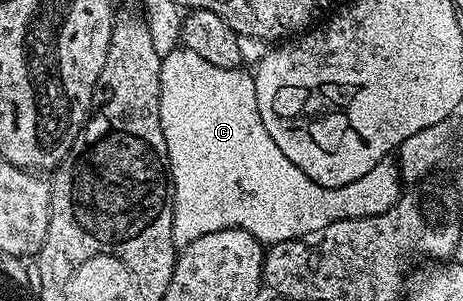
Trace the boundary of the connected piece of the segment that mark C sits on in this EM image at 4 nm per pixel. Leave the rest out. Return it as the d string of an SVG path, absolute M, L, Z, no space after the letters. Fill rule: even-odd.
M182 47L163 57L158 111L172 181L176 248L183 248L203 234L227 229L249 231L264 245L272 245L313 234L333 222L384 214L396 205L403 194L403 180L400 166L391 159L377 163L353 184L329 188L314 183L274 143L271 161L255 177L243 177L247 173L247 145L255 145L255 137L247 141L247 125L265 127L257 108L254 76L244 71L241 67L216 67L197 52ZM179 169L187 169L191 177L223 181L227 205L211 205L207 193L195 193L195 201L191 201L187 197L187 173L179 173Z

